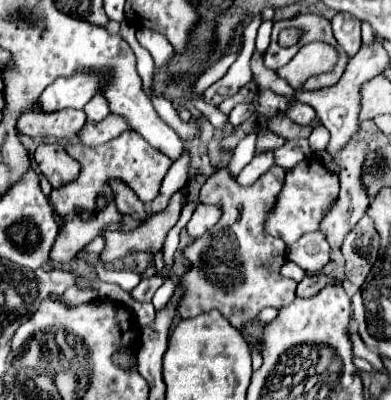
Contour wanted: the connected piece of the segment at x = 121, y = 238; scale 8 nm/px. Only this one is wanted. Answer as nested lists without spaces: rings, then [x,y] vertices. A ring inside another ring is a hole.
[[[187,188],[177,190],[171,196],[169,206],[165,210],[151,214],[143,224],[139,224],[131,232],[107,232],[105,234],[107,250],[103,250],[103,254],[101,254],[103,262],[117,260],[129,252],[149,252],[149,254],[161,252],[167,232],[179,220],[179,214],[181,214],[183,202],[185,202],[185,194],[187,194]]]

